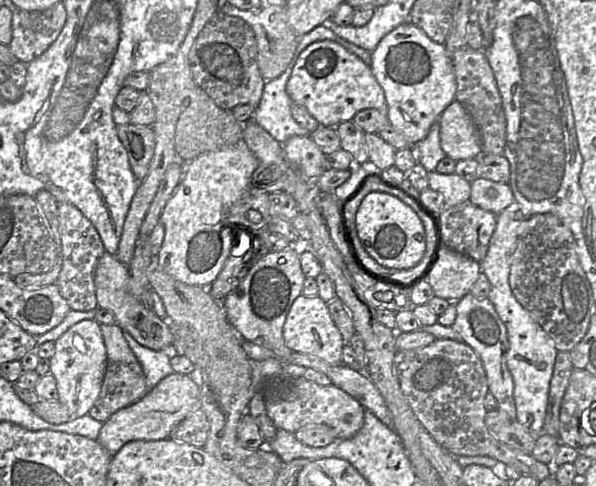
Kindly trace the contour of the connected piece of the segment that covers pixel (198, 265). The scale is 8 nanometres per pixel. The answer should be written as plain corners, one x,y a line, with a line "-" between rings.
243,140
239,141
235,145
232,145
228,148
204,153
195,158
194,160
190,161
189,163
185,163
183,165
183,177
180,183
178,184
177,188
175,189
174,193
164,206
159,220
159,222
163,224
165,230
163,242
161,244
161,248
158,253
158,265
163,272
171,275
175,279
184,282
186,284
201,287
209,287
222,270
225,261
230,255
231,248
234,243
245,242
250,239
250,237
246,236
254,236
254,234
259,231
262,230
269,231
267,228
267,224
269,223
271,218
268,211
269,194
265,190
258,188
252,189
252,193
247,193
248,181
249,179
252,178
252,175
256,171
258,166
259,166
258,159
251,152
251,150
248,148
247,144

